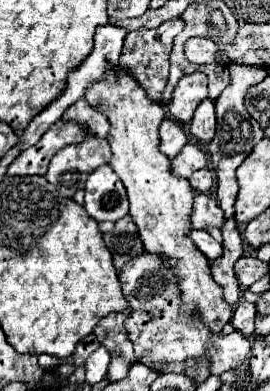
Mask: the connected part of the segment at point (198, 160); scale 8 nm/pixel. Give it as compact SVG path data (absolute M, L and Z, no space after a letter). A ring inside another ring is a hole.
M187 144L181 150L181 154L171 160L171 170L177 176L183 176L183 178L189 178L193 172L197 172L197 170L201 170L205 166L207 166L205 154L197 146L193 146L193 144Z

